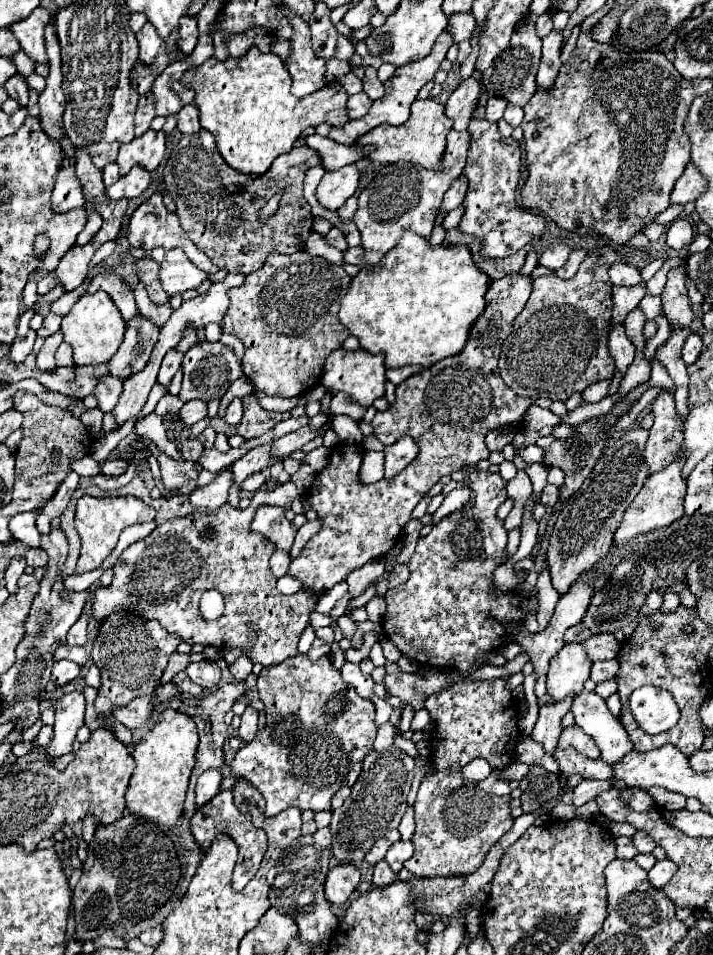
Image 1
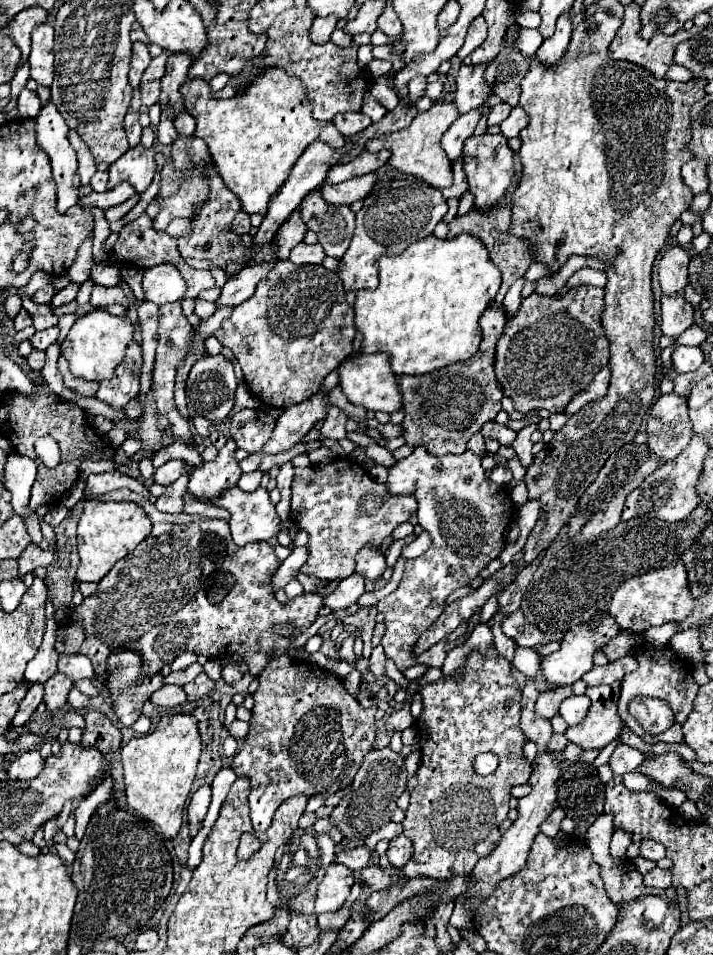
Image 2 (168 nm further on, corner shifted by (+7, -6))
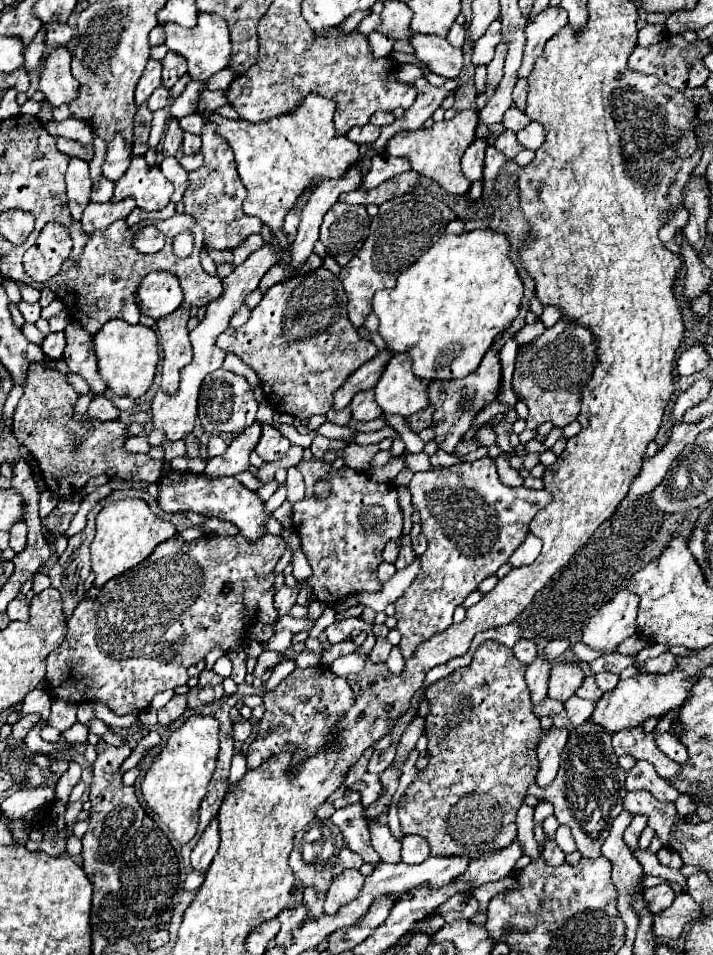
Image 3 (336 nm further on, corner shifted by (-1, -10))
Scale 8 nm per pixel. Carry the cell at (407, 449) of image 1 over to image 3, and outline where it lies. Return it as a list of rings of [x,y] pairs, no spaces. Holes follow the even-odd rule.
[[[484,457],[470,463],[458,463],[452,467],[434,467],[428,471],[414,473],[410,485],[412,505],[422,515],[422,533],[428,539],[428,549],[422,555],[422,569],[412,581],[412,585],[404,591],[404,595],[396,601],[396,629],[402,633],[402,641],[398,649],[402,657],[408,659],[416,647],[436,635],[436,631],[444,631],[452,623],[454,609],[466,599],[470,591],[474,591],[486,577],[494,575],[500,565],[508,563],[514,549],[524,541],[528,533],[528,525],[534,519],[536,511],[552,501],[552,495],[546,489],[534,491],[522,487],[506,487],[496,473],[494,459]]]

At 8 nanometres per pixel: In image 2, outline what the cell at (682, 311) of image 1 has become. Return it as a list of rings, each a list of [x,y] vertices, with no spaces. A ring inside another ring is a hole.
[[[674,245],[672,249],[666,249],[662,259],[660,259],[660,285],[662,285],[662,293],[676,293],[676,291],[684,291],[684,287],[688,285],[688,263],[690,257],[684,251],[684,247]]]

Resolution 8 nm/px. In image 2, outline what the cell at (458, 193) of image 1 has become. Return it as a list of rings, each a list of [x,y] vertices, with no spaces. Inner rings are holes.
[[[458,157],[458,161],[454,161],[452,167],[454,167],[454,183],[452,183],[452,187],[442,189],[442,195],[446,199],[450,199],[450,197],[462,197],[468,191],[466,173],[464,173],[464,167],[462,167],[462,157]]]

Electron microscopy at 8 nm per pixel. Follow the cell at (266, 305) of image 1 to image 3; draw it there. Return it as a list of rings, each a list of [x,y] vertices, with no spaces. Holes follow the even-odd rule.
[[[320,267],[306,275],[294,275],[286,283],[272,285],[258,307],[252,309],[250,319],[238,329],[224,331],[216,339],[216,345],[222,351],[238,355],[256,371],[264,397],[274,407],[274,411],[294,415],[296,419],[306,419],[318,413],[324,415],[332,407],[332,393],[344,383],[344,379],[378,353],[376,345],[368,339],[362,339],[358,329],[350,323],[346,305],[348,299],[340,279],[326,267]]]

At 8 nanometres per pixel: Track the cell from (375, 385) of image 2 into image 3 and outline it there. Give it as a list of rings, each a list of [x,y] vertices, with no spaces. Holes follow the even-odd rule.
[[[396,353],[384,367],[376,387],[374,399],[388,415],[408,417],[420,409],[426,409],[426,383],[412,375],[412,361],[408,353]]]

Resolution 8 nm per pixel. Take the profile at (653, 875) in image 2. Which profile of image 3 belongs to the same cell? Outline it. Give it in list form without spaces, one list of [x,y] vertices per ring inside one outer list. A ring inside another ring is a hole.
[[[666,881],[660,883],[660,885],[656,885],[656,887],[652,887],[652,889],[646,889],[644,893],[646,893],[646,903],[650,905],[648,907],[650,913],[658,913],[658,911],[670,907],[670,903],[676,897],[674,891],[672,891],[672,887],[670,887],[670,883],[666,883]]]

